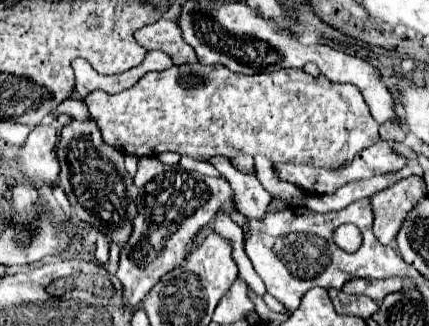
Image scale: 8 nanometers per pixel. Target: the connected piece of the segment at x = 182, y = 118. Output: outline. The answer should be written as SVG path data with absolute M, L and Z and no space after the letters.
M174 65L166 71L146 73L134 87L114 95L100 89L92 91L84 103L88 105L90 115L96 119L104 141L122 153L136 157L176 151L180 155L208 159L214 155L232 157L240 151L246 155L262 153L272 163L308 161L334 169L340 167L344 157L352 161L358 151L372 147L380 139L380 125L370 115L364 97L354 85L332 83L326 77L314 79L302 69L278 69L274 73L242 75L232 73L222 65Z

